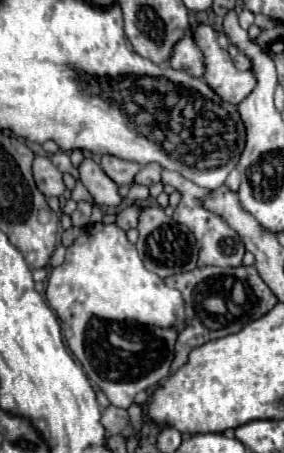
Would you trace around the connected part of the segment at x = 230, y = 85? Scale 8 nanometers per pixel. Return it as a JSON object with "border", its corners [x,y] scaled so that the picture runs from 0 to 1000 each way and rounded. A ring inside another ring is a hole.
{"border":[[[701,55],[680,73],[701,108],[722,121],[722,179],[785,219],[842,232],[905,192],[905,170],[891,152],[842,157],[799,113],[792,73],[764,73],[729,55]]]}

